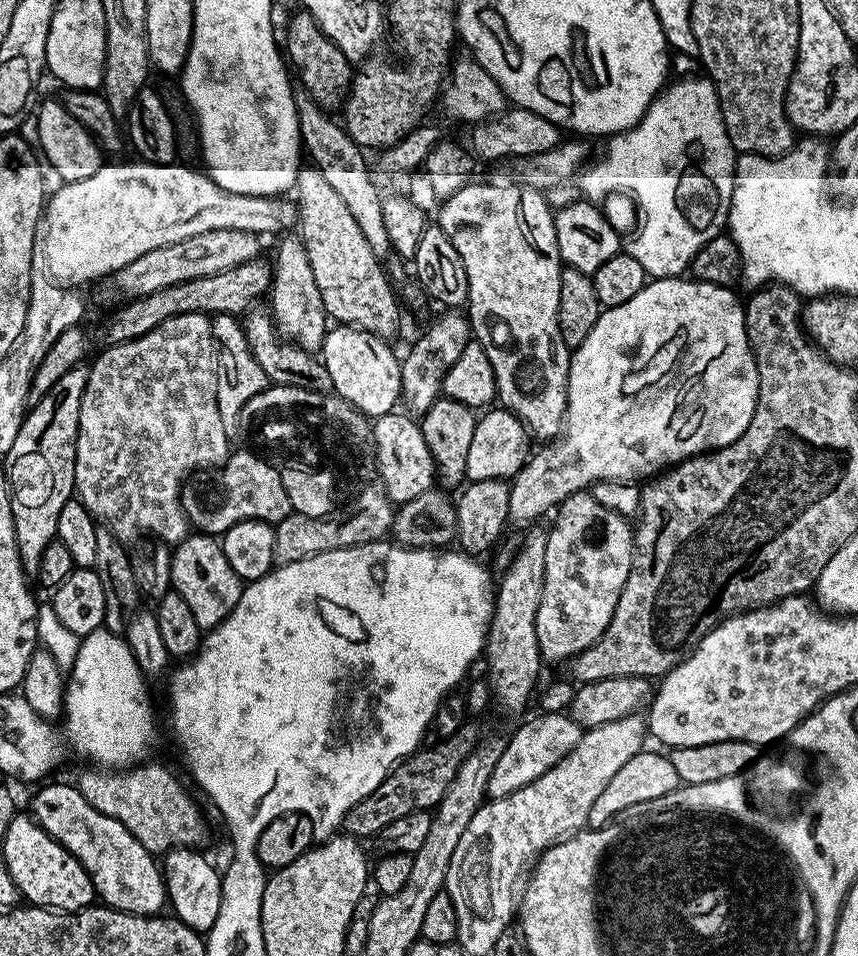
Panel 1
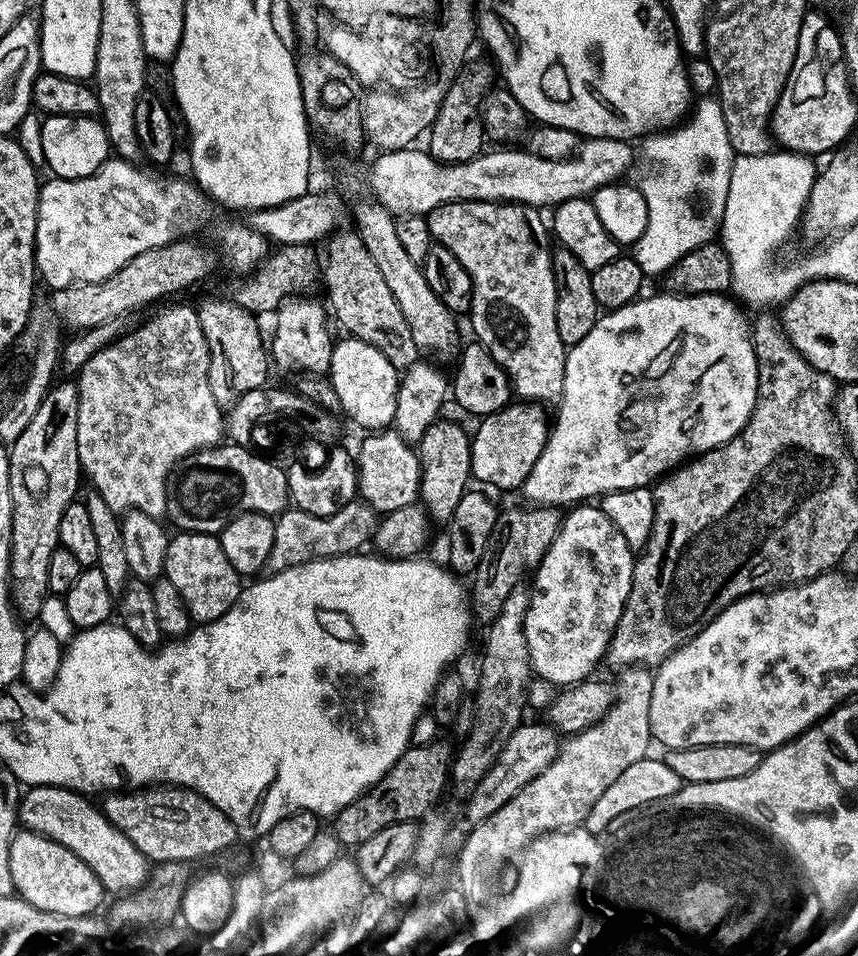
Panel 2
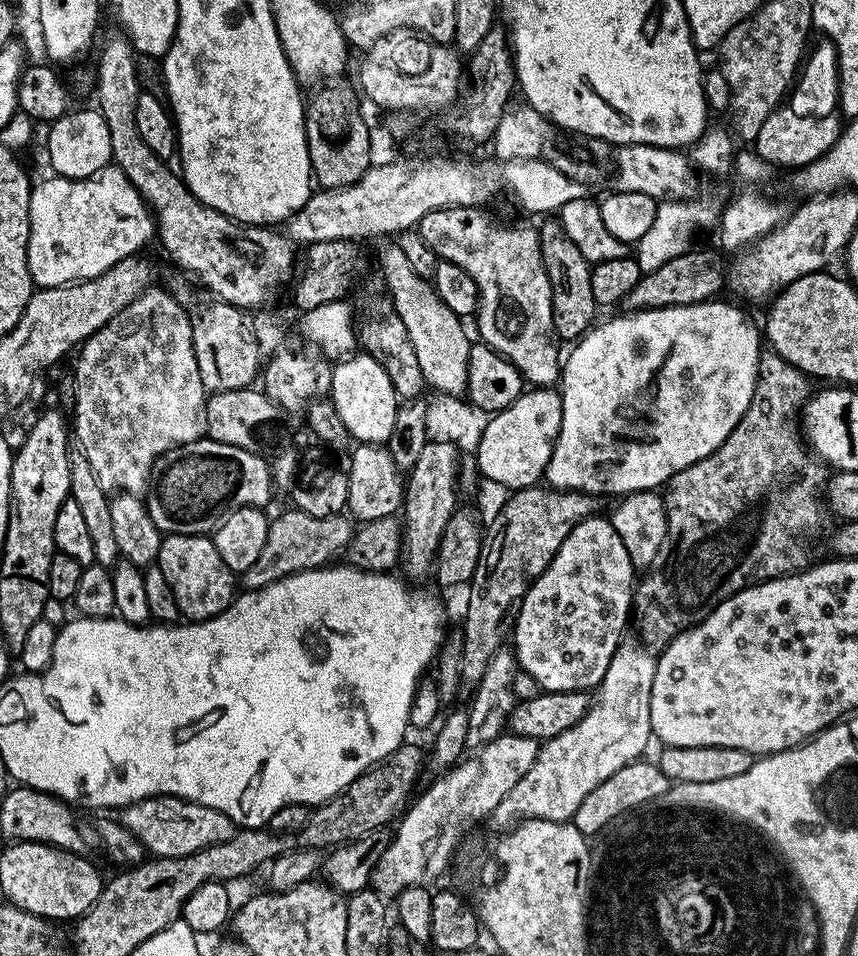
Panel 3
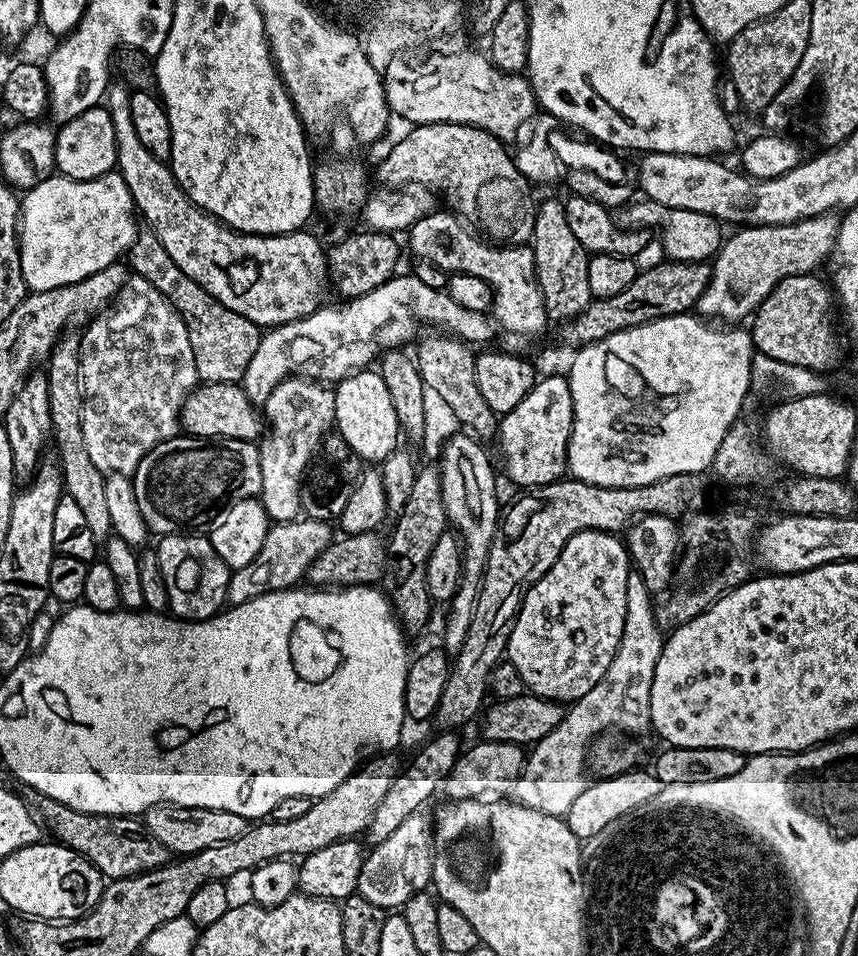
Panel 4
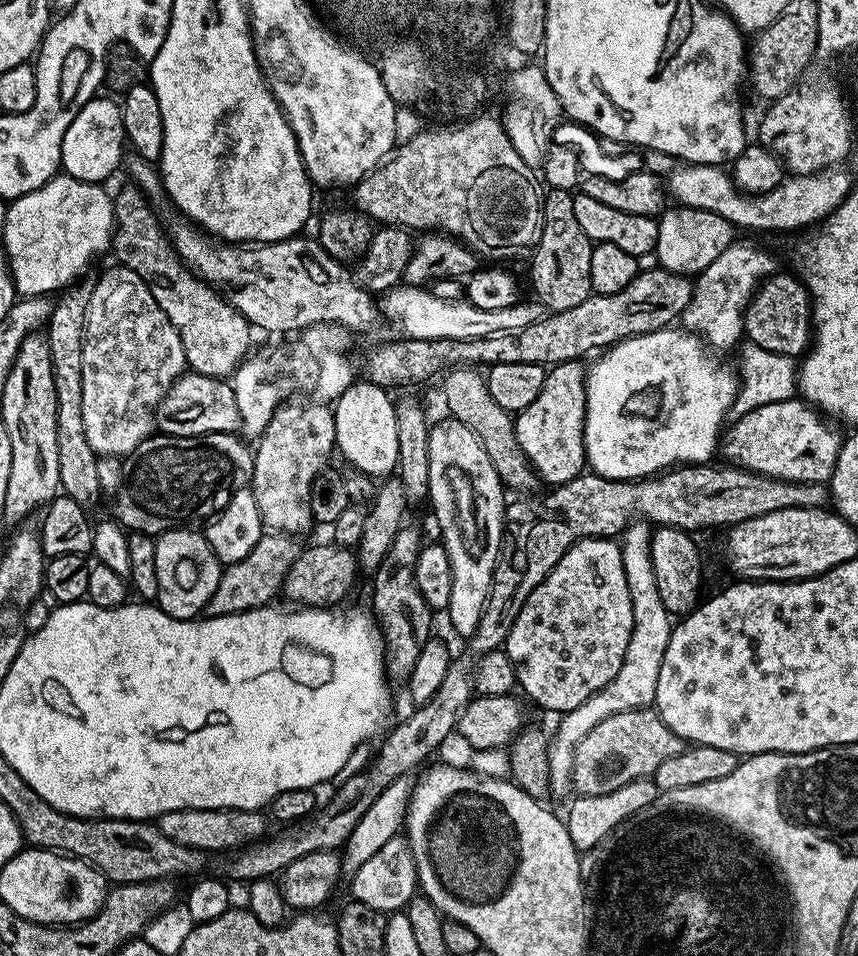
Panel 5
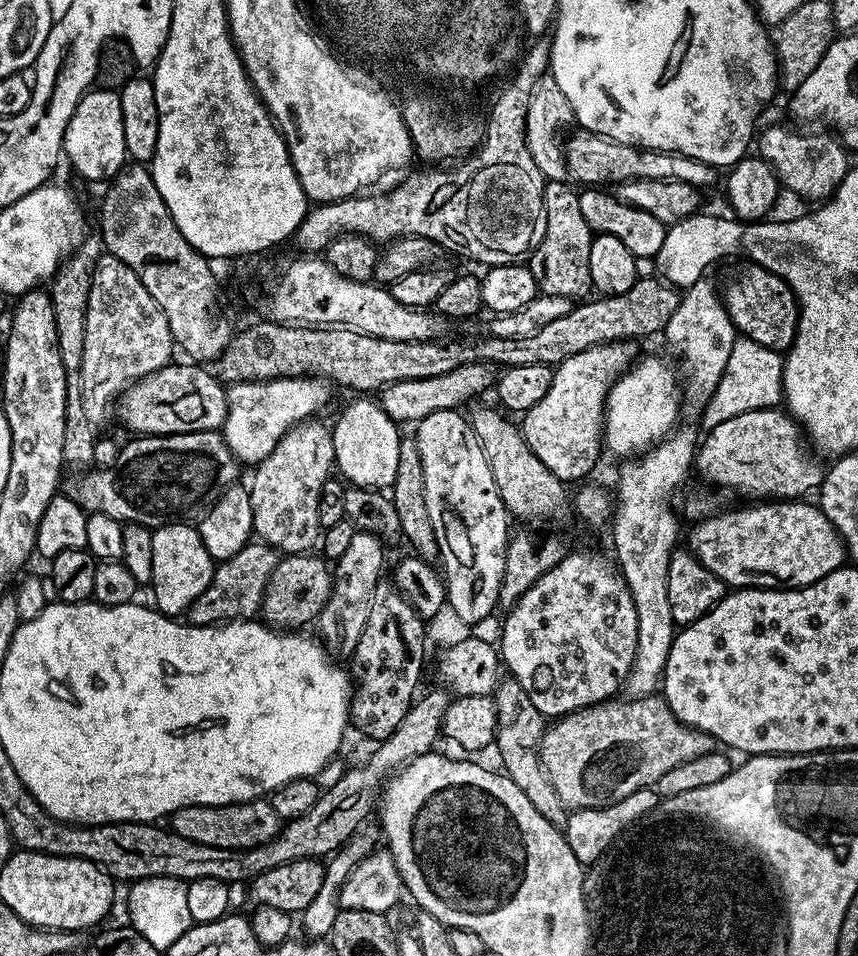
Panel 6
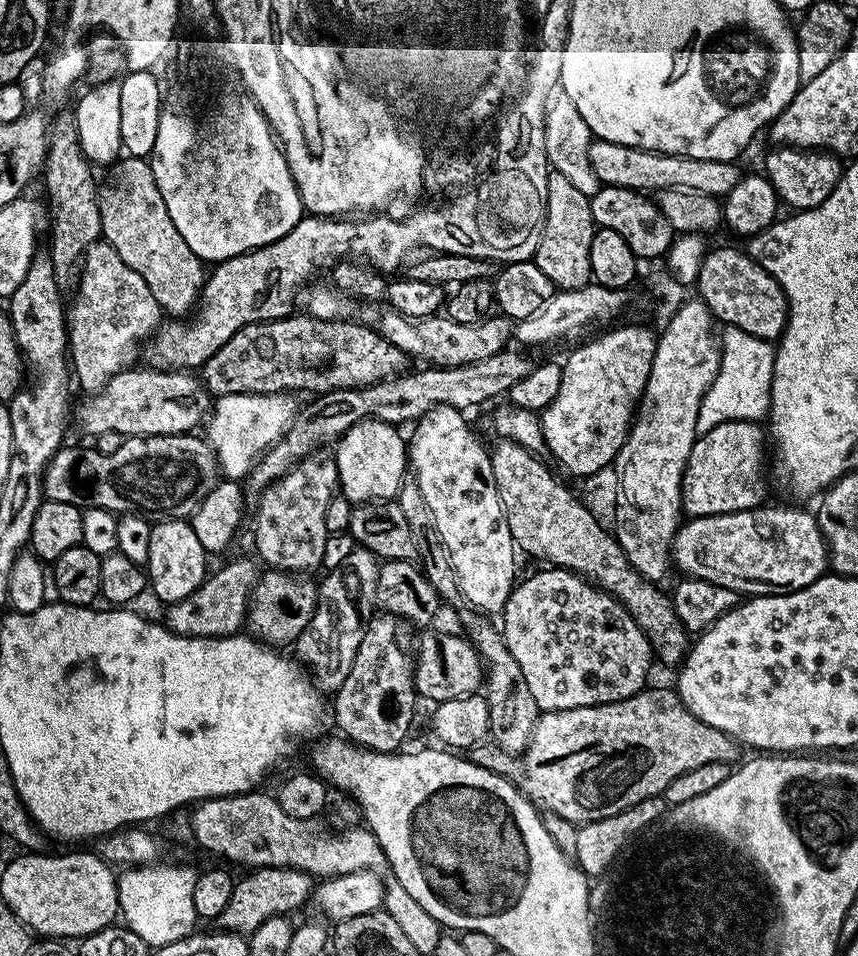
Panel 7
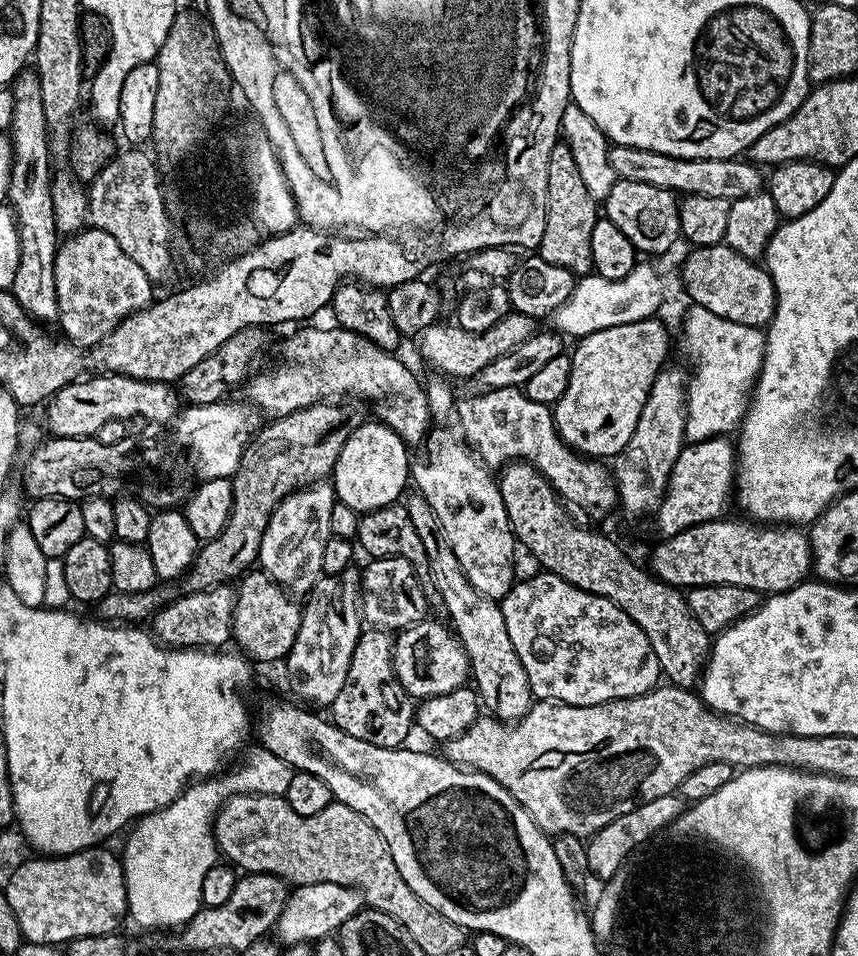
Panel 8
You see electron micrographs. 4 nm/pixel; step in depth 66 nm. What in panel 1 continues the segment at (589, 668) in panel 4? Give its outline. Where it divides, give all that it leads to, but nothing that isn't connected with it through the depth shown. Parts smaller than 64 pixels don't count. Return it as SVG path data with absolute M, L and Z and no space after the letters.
M588 490L567 496L555 509L555 516L552 528L547 529L546 582L536 633L545 661L568 662L598 643L612 621L618 594L622 594L630 574L634 528L619 512L602 506Z

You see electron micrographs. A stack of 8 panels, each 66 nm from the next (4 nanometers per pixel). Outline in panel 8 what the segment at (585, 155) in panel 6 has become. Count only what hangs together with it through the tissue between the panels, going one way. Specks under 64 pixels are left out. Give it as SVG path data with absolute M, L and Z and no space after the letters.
M613 145L608 152L609 162L619 179L645 182L647 185L670 189L678 194L704 194L706 197L726 198L733 201L752 196L761 189L764 176L751 161L730 159L678 159L676 156L644 151L641 148Z

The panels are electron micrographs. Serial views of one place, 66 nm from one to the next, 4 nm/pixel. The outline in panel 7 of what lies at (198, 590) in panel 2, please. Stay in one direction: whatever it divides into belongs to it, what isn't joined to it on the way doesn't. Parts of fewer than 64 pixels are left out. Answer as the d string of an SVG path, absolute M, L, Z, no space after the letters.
M161 519L152 524L150 530L150 558L146 565L150 592L153 592L164 606L178 602L194 590L209 575L209 553L205 552L188 520Z

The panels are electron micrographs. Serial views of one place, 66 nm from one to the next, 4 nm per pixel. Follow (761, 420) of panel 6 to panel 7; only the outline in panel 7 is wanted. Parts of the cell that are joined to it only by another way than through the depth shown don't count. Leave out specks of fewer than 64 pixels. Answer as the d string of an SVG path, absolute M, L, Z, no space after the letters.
M738 420L722 422L721 425L715 426L708 433L697 435L694 446L690 450L690 458L688 459L688 469L684 472L682 478L682 486L680 487L680 503L683 511L689 517L694 516L713 516L714 514L730 514L731 512L741 512L742 510L750 510L751 508L759 508L765 503L764 500L768 496L768 484L760 475L764 472L764 440L766 444L766 432L760 429L761 425L755 420Z

